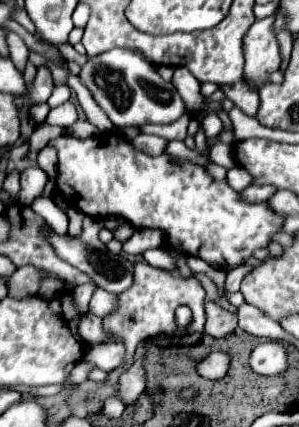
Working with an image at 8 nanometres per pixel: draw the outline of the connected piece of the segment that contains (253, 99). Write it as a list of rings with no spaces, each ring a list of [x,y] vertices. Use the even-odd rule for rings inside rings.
[[[239,81],[235,85],[219,85],[219,89],[225,93],[227,99],[231,99],[245,115],[255,117],[259,109],[259,95],[251,87],[245,85],[245,81]]]

